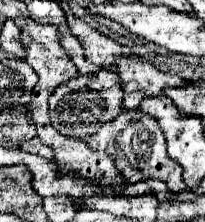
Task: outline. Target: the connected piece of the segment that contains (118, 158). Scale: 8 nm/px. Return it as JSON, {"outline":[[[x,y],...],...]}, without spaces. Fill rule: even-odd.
{"outline":[[[140,110],[122,112],[118,118],[114,118],[114,122],[108,122],[106,126],[102,126],[100,132],[90,136],[88,142],[90,142],[90,148],[102,150],[108,156],[112,156],[118,172],[130,184],[138,182],[138,180],[158,178],[158,180],[166,182],[166,186],[170,190],[174,190],[174,194],[178,194],[178,190],[186,188],[186,184],[182,182],[182,166],[178,166],[178,162],[174,162],[166,154],[166,138],[164,138],[162,130],[158,130],[158,122],[154,122],[154,118],[150,118],[148,114],[144,114]]]}

